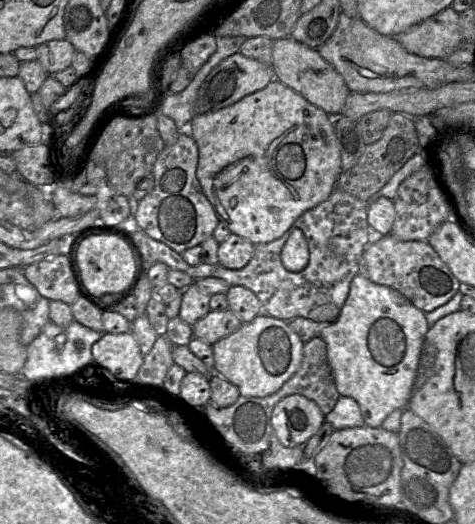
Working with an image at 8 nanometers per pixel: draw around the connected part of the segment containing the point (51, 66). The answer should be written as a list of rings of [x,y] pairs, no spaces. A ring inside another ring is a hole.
[[[52,40],[36,47],[37,61],[49,75],[70,67],[76,53],[73,45],[64,40]]]

